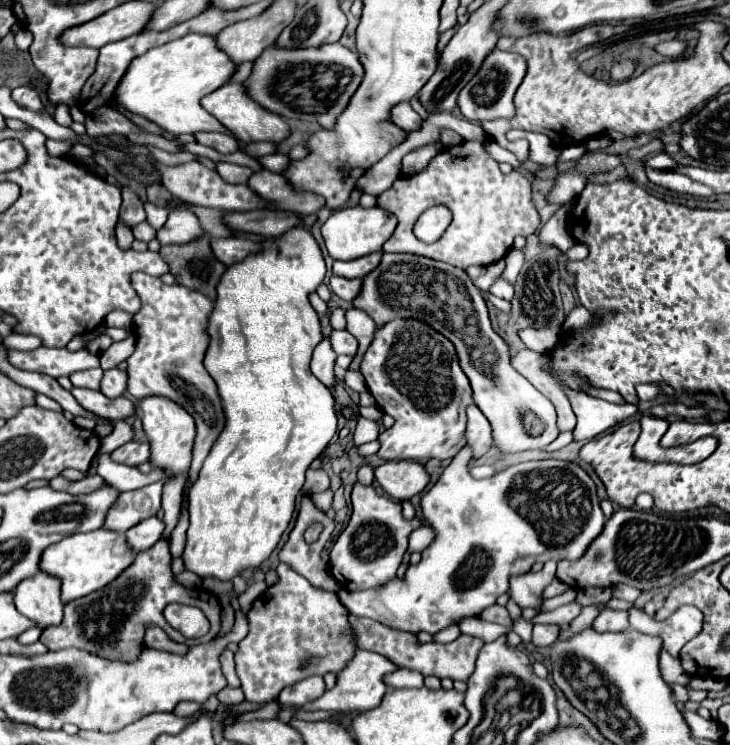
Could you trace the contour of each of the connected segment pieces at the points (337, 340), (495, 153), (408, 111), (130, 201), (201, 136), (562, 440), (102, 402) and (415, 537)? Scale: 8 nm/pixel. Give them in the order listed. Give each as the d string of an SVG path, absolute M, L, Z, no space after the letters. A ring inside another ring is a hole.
M332 331L328 335L328 339L330 339L330 345L336 355L356 355L358 341L348 331Z
M486 141L484 143L484 147L486 147L486 151L496 159L496 161L506 161L506 163L512 163L514 167L520 167L520 162L516 159L516 155L514 153L510 153L508 149L504 149L504 147L500 147L498 143L494 143L494 141Z
M402 103L402 105L396 105L392 109L392 119L396 125L404 127L406 131L416 131L422 127L422 117L410 107L410 103Z
M122 187L122 207L120 207L120 219L124 223L128 223L130 227L134 227L136 223L146 221L146 213L144 213L144 201L128 187Z
M196 133L196 139L198 139L198 143L214 147L220 153L238 151L238 141L230 135L224 135L224 133Z
M572 431L562 432L551 444L545 447L545 451L552 452L568 445L573 441Z
M74 387L72 389L72 395L80 403L80 407L84 407L86 411L90 411L92 415L96 415L100 419L120 421L120 419L128 419L130 415L136 413L136 407L132 403L128 403L126 397L108 399L100 391L80 389L80 387Z
M424 525L424 527L420 527L420 529L416 529L412 535L410 535L410 553L414 553L414 551L424 551L432 541L434 541L434 529L432 527L428 527L428 525Z

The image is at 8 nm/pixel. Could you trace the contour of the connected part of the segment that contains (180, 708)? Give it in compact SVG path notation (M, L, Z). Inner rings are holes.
M182 701L176 706L173 713L179 717L187 717L187 715L190 716L193 713L199 711L199 709L201 709L201 705L198 703Z

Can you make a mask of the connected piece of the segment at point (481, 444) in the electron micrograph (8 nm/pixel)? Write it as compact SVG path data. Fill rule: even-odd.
M468 407L468 427L466 427L466 445L472 449L472 459L482 457L492 447L490 423L484 419L484 413L476 407Z

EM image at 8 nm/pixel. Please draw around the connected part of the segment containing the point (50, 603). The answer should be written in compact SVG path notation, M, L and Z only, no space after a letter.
M38 571L18 583L14 591L16 609L28 619L36 621L40 629L58 625L62 621L62 599L60 599L60 579Z

